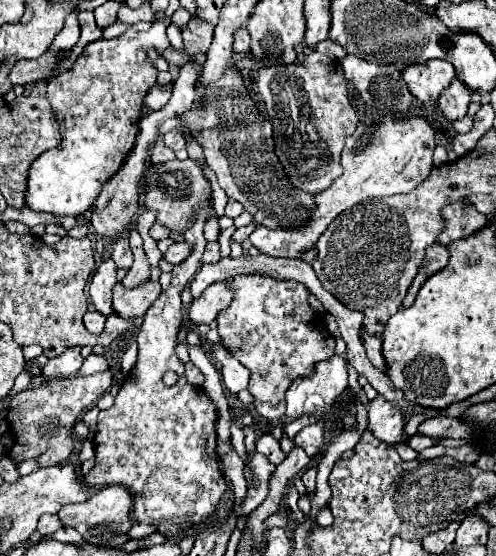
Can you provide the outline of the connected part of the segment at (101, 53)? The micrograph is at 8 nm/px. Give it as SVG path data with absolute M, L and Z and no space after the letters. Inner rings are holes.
M169 17L153 19L151 29L145 33L129 29L117 39L93 41L89 43L89 53L79 55L79 61L75 61L75 65L69 71L63 71L49 79L47 99L51 101L57 113L57 121L61 127L61 143L59 149L49 149L31 163L27 175L27 193L25 193L27 207L31 207L33 211L45 211L53 215L73 215L73 217L93 207L97 195L101 193L101 183L105 183L105 179L115 175L115 171L121 167L121 163L133 149L139 131L141 103L145 99L147 89L157 83L157 69L153 61L145 59L143 63L139 63L137 51L155 49L157 53L163 53L169 47L169 39L165 35L169 23L171 23Z

